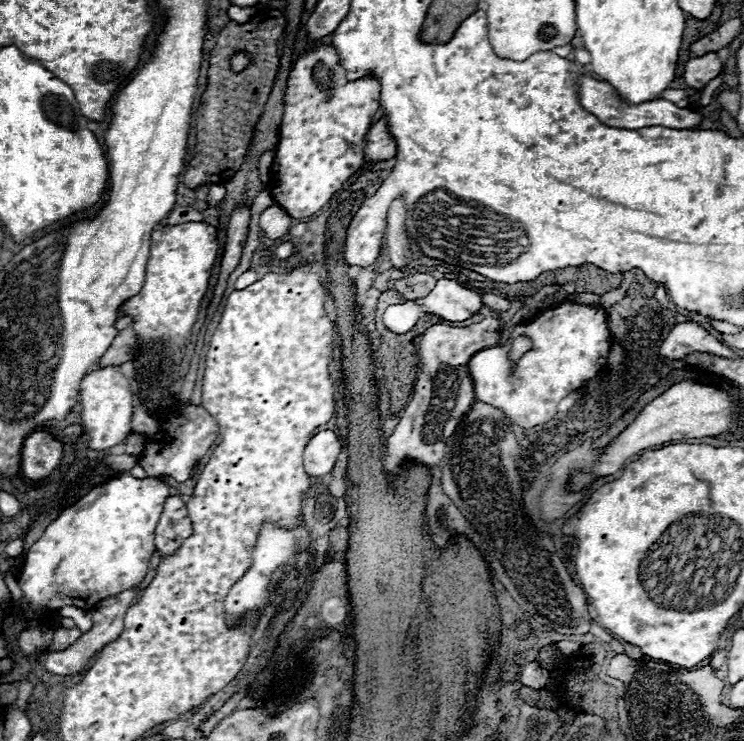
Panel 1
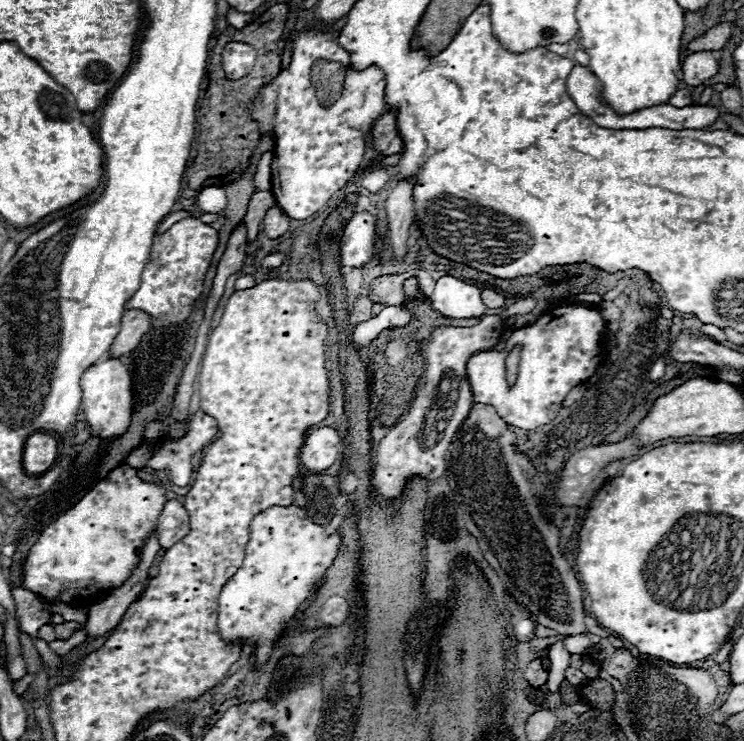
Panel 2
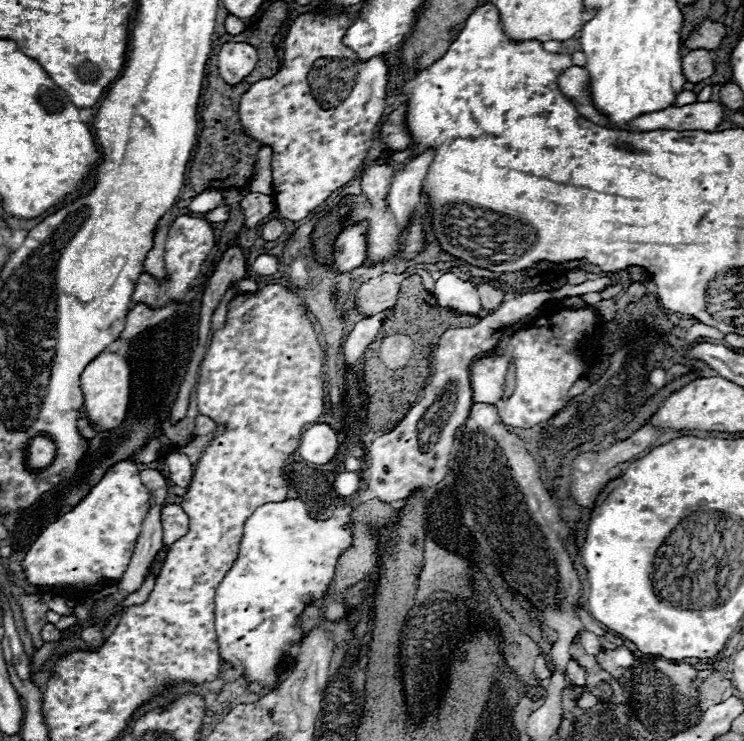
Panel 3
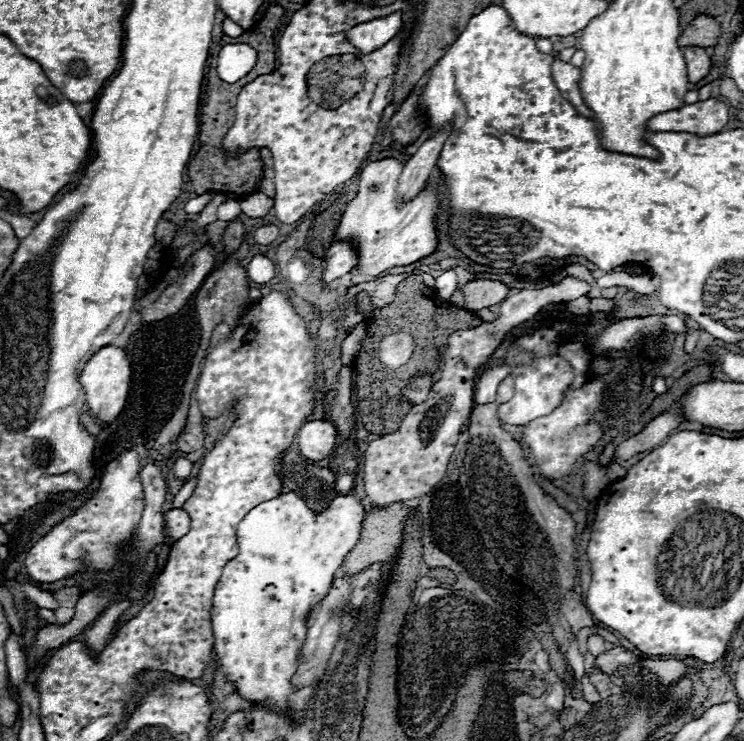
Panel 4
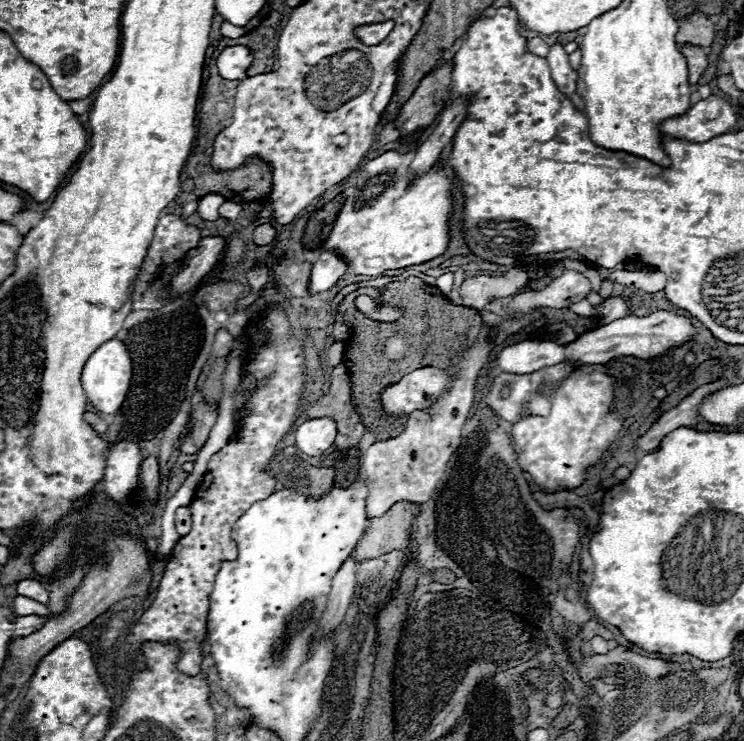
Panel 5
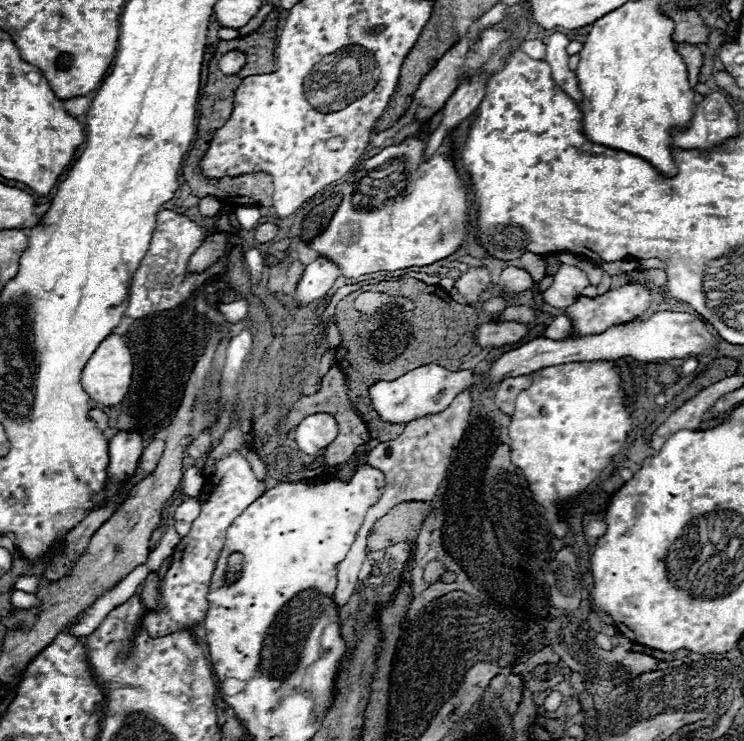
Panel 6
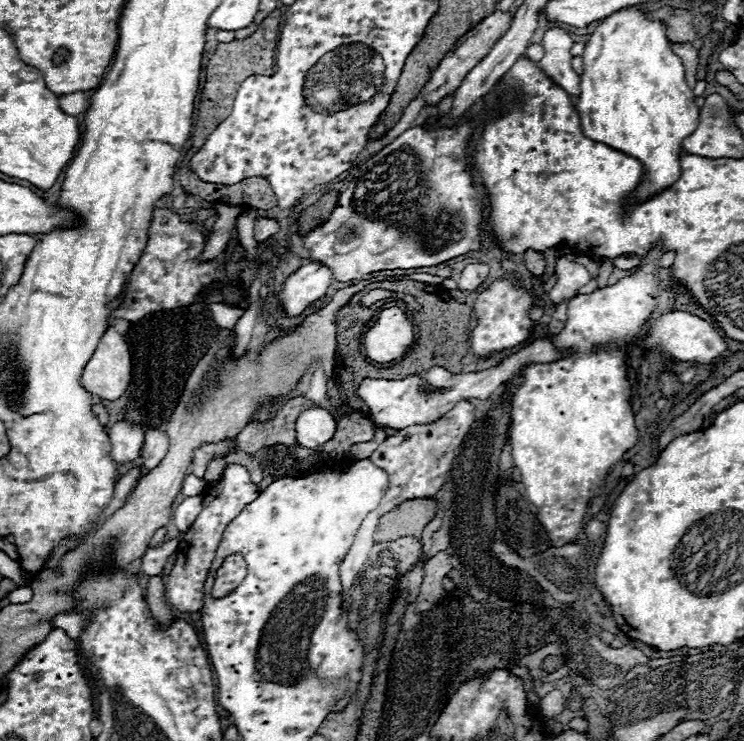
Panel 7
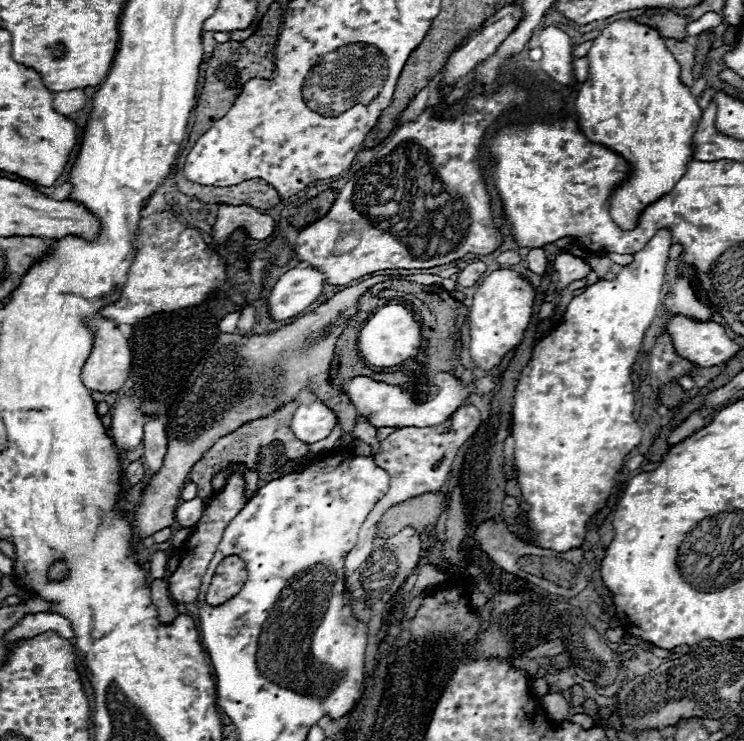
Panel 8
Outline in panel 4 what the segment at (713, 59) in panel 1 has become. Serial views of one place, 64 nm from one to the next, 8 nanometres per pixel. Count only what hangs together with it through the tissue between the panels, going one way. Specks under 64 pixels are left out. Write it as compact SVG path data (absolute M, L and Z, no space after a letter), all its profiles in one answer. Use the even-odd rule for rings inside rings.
M688 46L684 48L684 58L686 58L686 70L688 70L688 80L694 84L702 80L712 66L712 60L704 48L698 46Z

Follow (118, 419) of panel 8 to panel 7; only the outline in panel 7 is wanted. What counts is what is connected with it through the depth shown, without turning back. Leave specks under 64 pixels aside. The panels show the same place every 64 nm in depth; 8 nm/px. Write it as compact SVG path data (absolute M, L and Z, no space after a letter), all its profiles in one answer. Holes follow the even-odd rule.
M120 418L110 428L110 444L112 444L112 460L116 464L134 462L140 456L144 444L144 430Z

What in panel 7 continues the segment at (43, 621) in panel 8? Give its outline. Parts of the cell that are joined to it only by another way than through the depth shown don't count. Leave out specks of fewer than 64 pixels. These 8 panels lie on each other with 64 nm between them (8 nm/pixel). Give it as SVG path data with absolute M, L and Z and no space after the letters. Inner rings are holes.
M82 610L82 612L76 612L76 614L60 614L60 616L54 618L54 624L58 628L62 628L70 638L76 640L82 634L82 630L86 628L88 618L90 618L90 612Z

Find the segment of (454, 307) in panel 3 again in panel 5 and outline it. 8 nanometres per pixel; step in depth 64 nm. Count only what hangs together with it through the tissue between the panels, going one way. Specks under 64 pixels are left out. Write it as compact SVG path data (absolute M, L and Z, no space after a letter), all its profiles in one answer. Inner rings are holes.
M448 272L448 274L442 274L442 276L438 276L436 278L436 284L434 284L444 296L448 296L450 294L450 290L454 288L454 274L452 272Z

